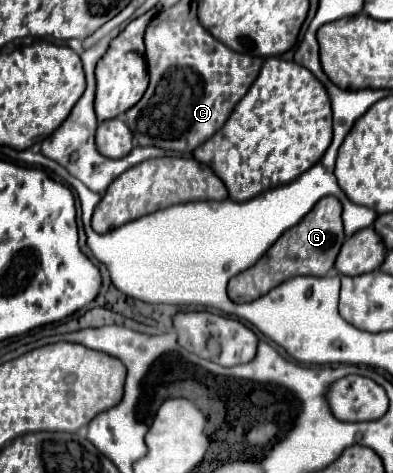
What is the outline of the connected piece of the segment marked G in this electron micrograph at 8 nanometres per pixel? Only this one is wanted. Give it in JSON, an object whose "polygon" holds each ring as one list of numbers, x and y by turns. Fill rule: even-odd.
{"polygon":[[325,196,313,206,313,210,297,226,289,228,255,266,229,280,229,288,227,288,229,298,233,302,251,302,293,276,303,276,303,274,325,276,333,268,337,250,341,248,343,240,345,234,341,222,341,202,333,196]]}

